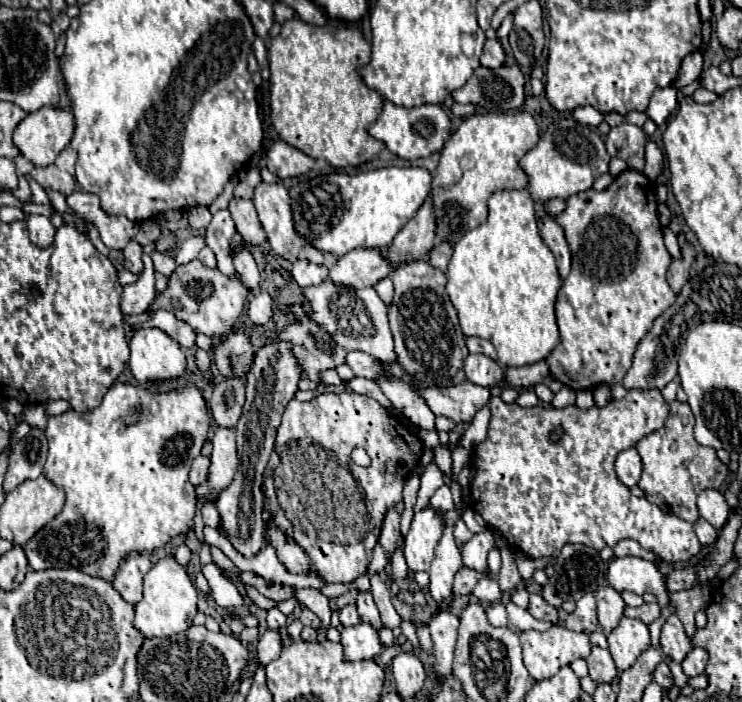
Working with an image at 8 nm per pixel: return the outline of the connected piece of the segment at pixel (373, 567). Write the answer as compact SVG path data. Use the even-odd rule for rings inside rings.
M376 544L376 548L374 548L374 558L372 558L370 566L368 566L368 574L382 574L382 572L386 570L386 564L388 564L388 560L386 560L386 556L384 556L384 552L382 552L382 546Z

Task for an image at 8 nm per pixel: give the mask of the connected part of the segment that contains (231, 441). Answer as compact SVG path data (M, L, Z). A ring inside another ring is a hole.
M216 428L212 438L214 450L210 456L210 472L206 482L198 484L196 490L196 504L202 506L206 502L216 502L220 492L232 482L236 468L238 468L238 454L236 454L236 432L230 428Z

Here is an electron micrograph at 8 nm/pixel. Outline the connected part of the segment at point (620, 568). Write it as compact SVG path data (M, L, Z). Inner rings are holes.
M626 556L626 558L612 558L608 564L608 584L612 588L630 590L634 594L650 592L658 598L662 610L668 606L668 590L664 586L664 576L656 562Z

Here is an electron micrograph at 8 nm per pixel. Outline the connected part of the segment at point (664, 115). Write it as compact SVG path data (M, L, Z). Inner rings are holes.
M666 86L666 88L658 88L652 94L652 100L650 100L650 106L648 106L646 114L648 114L648 118L652 122L656 122L656 126L666 124L668 116L676 110L676 106L678 106L676 92L678 90L674 86Z

